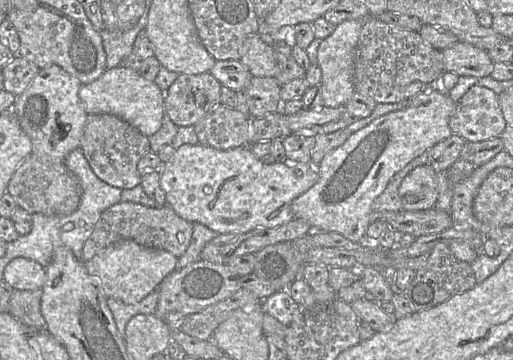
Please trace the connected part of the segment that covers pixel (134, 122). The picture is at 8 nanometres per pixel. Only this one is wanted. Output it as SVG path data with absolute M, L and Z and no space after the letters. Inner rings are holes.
M127 67L106 69L95 81L82 84L79 97L87 115L111 114L129 123L146 137L155 134L165 116L164 92L155 82L143 78L138 71Z

